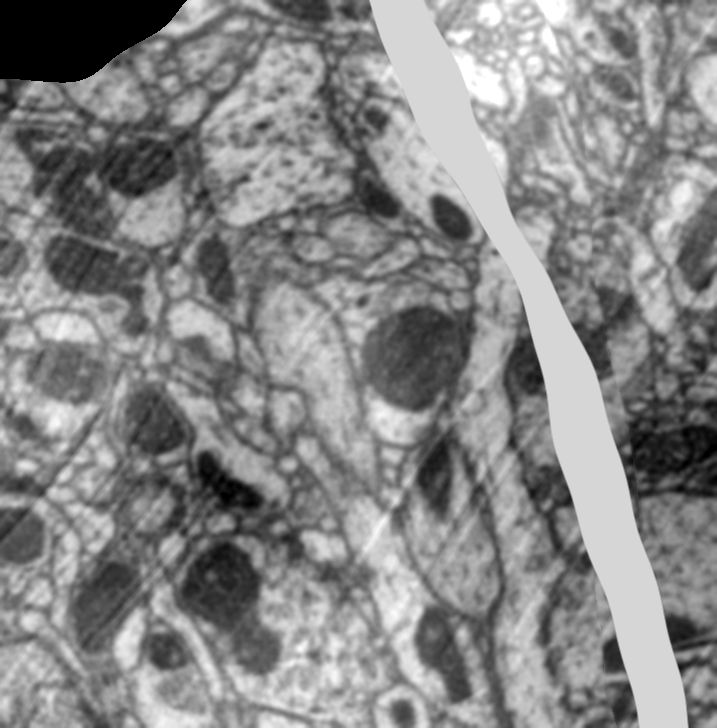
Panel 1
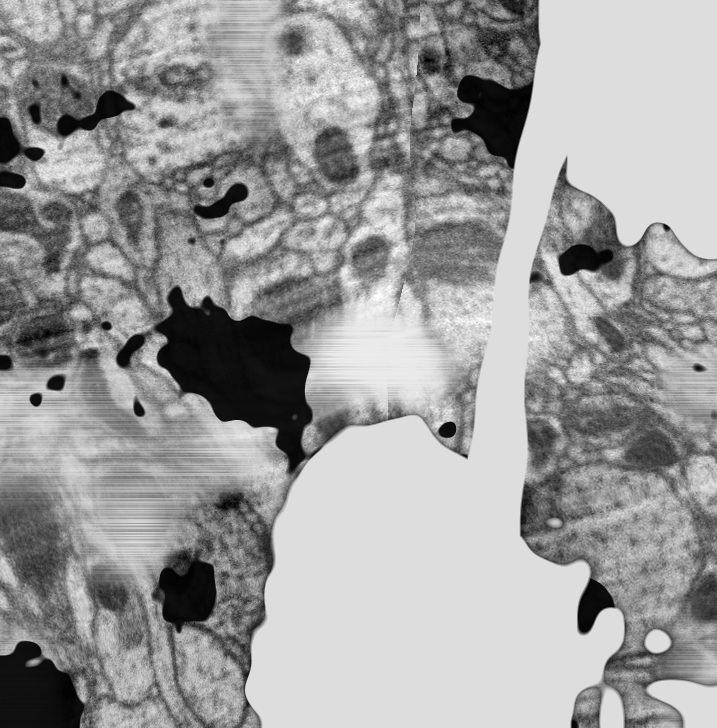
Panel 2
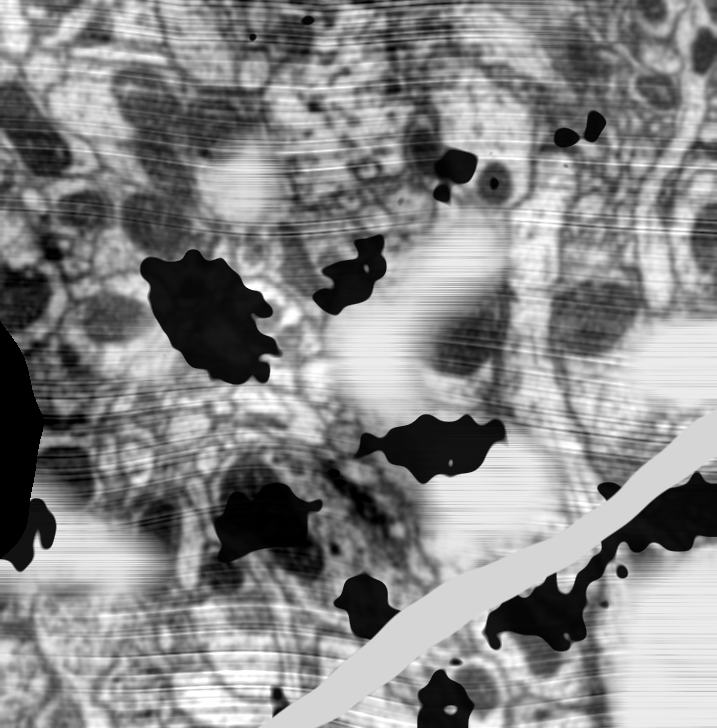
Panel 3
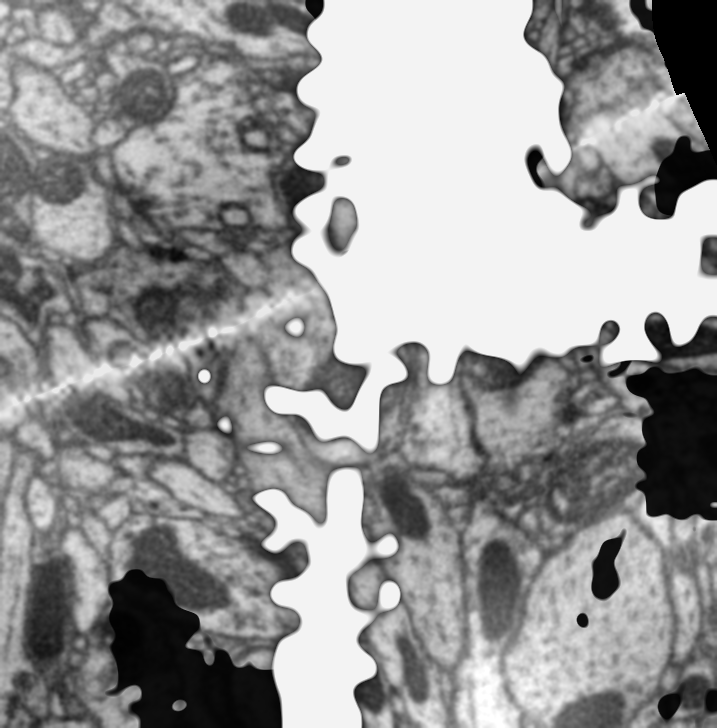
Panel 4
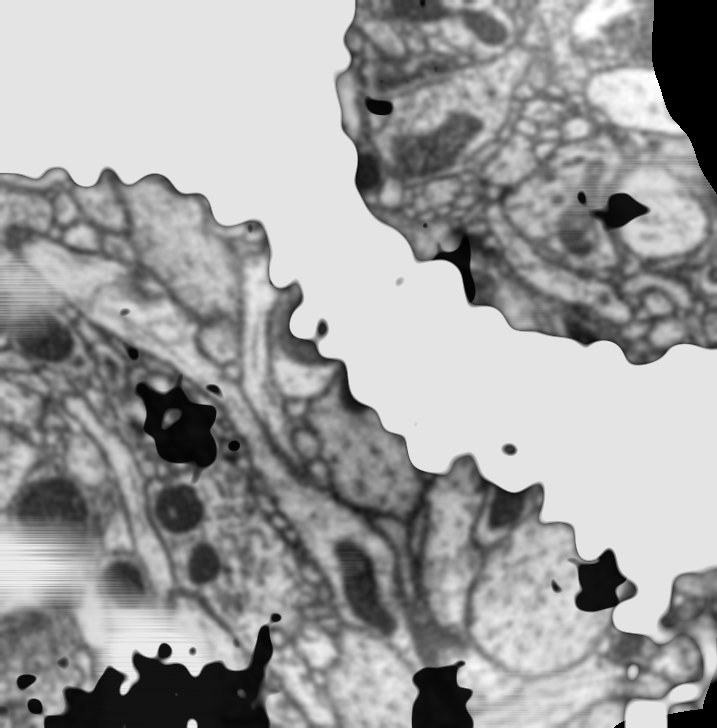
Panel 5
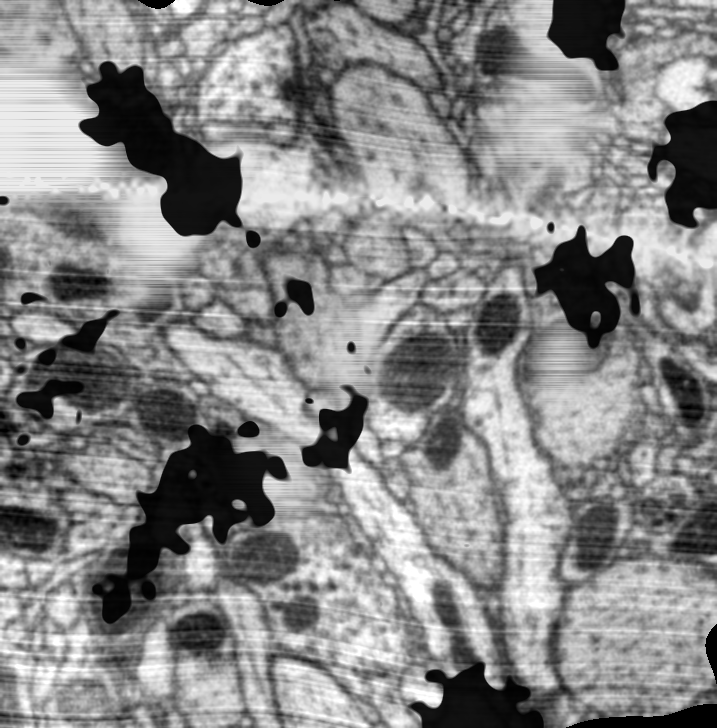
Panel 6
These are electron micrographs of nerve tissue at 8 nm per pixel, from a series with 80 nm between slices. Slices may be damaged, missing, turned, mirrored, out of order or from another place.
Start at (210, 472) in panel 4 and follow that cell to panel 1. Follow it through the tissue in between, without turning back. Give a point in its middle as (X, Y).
(287, 410)

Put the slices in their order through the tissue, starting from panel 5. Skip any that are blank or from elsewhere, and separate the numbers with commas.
5, 6, 2, 1, 3, 4

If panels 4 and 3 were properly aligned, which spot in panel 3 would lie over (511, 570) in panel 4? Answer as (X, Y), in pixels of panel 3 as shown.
(653, 554)

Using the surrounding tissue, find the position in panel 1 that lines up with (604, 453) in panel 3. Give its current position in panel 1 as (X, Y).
(534, 481)

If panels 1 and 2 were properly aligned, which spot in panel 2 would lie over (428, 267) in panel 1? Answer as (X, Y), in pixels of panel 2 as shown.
(298, 232)

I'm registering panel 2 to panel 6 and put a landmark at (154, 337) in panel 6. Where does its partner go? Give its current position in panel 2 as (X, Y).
(56, 264)

